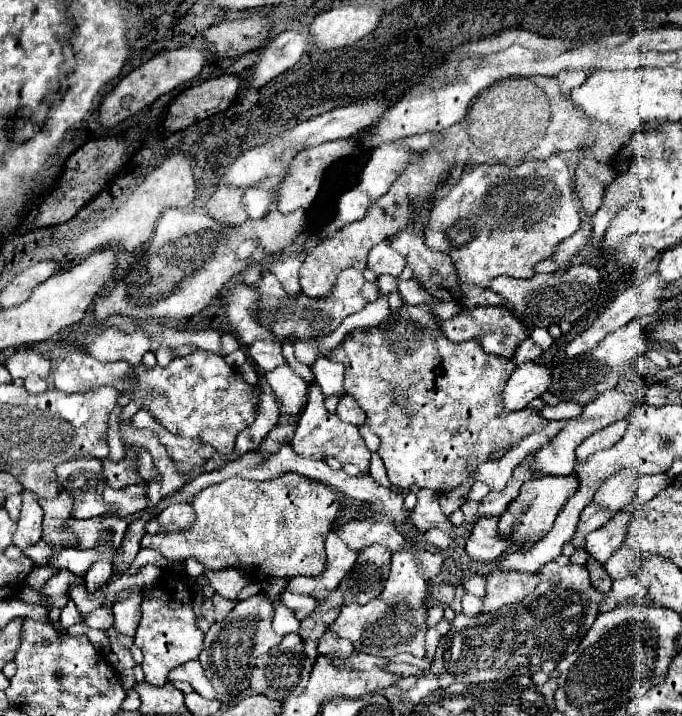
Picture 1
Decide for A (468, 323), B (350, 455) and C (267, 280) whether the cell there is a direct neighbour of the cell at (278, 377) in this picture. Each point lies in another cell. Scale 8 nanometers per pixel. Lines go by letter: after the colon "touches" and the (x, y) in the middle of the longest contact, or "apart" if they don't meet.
A: apart
B: touches (306, 400)
C: apart

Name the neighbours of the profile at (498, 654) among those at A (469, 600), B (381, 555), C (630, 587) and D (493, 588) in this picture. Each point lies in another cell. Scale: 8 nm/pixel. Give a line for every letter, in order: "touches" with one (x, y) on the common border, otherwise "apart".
A: touches (470, 616)
B: apart
C: touches (599, 603)
D: touches (516, 602)

